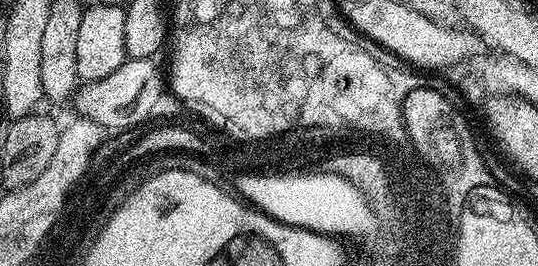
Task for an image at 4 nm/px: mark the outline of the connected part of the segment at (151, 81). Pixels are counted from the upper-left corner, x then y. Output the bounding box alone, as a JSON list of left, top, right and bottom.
[75,57,163,131]

